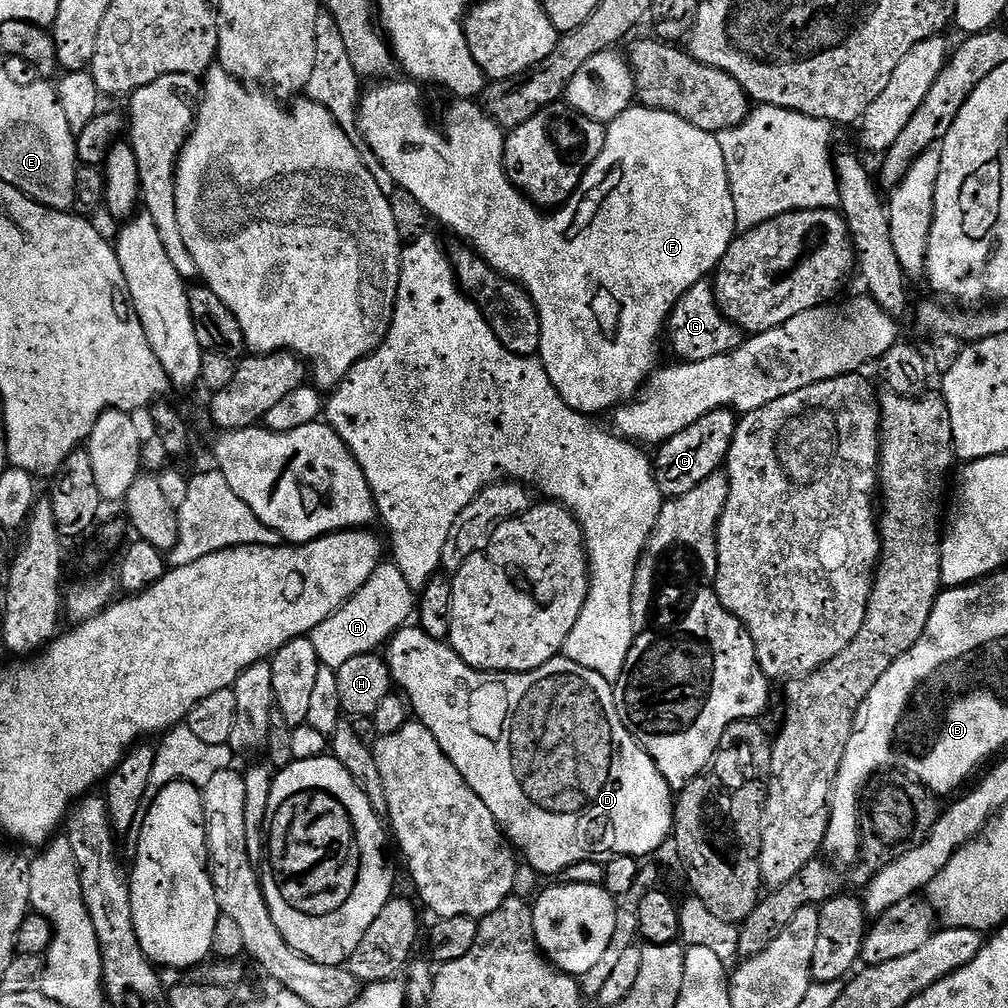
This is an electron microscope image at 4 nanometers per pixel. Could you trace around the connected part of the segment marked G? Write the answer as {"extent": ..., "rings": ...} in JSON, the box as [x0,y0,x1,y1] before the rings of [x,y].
{"extent":[666,278,746,362],"rings":[[[705,278],[698,281],[674,307],[668,316],[666,325],[666,340],[672,343],[672,348],[677,352],[679,359],[684,362],[718,358],[738,350],[745,342],[746,334],[736,324],[732,324],[720,313],[716,304],[716,293],[711,279]]]}

